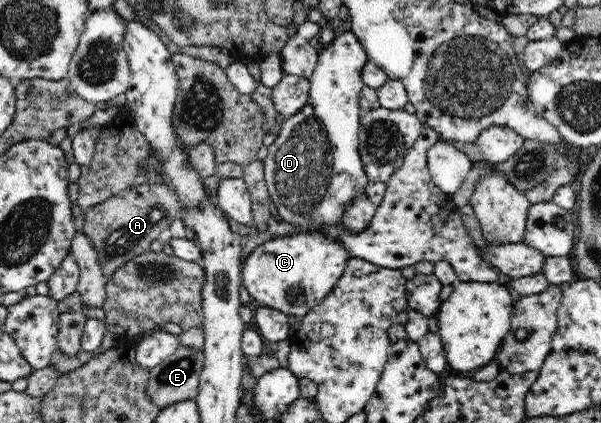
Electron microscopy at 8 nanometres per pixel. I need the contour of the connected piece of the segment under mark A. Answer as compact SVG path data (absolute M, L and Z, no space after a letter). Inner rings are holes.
M145 182L89 208L84 213L82 230L97 252L98 263L105 278L109 279L121 265L149 251L151 242L159 238L159 234L180 215L180 211L181 203L171 187L163 183L149 185Z

